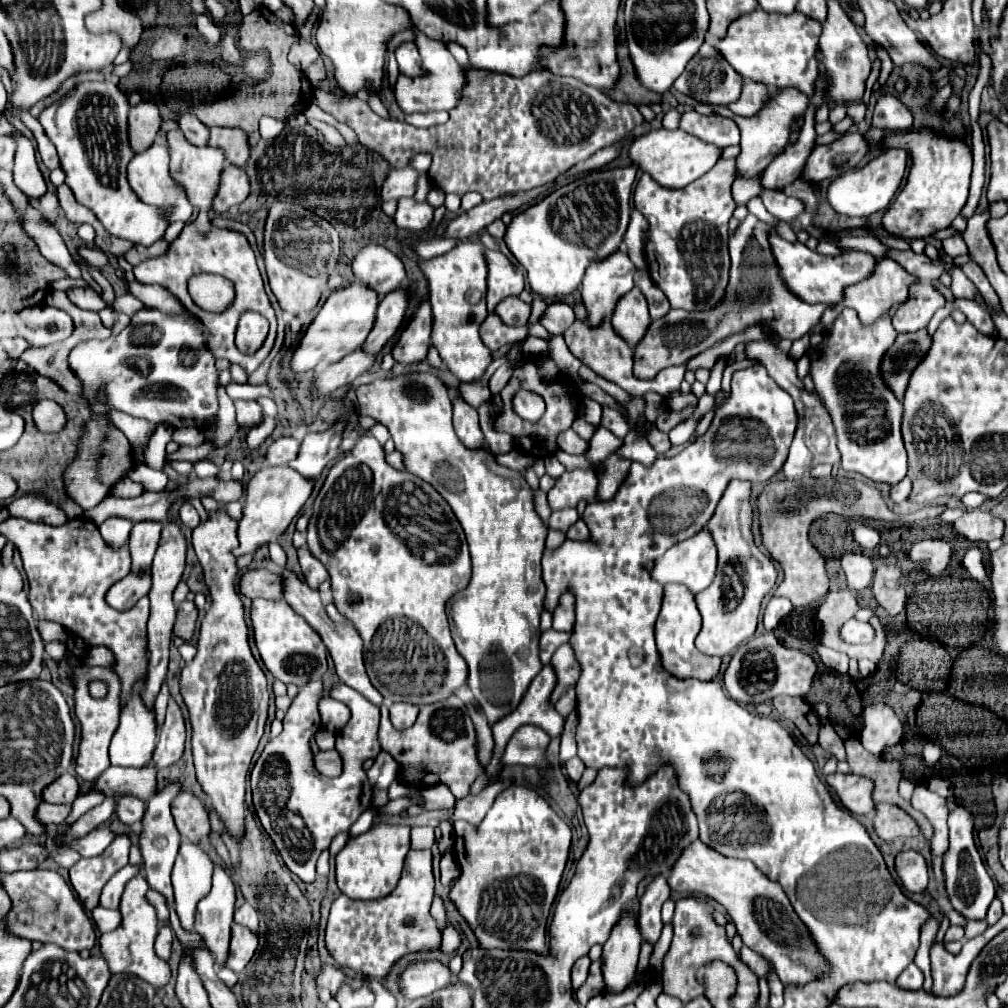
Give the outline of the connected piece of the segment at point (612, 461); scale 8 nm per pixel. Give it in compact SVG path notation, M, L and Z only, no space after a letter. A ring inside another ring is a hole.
M611 455L603 463L603 471L599 476L599 487L597 491L597 501L608 501L617 493L621 483L625 481L629 473L631 461L619 455Z

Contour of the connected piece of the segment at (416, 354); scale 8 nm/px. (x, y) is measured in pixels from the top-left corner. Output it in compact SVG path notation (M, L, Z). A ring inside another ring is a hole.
M421 303L415 317L401 331L397 345L393 347L393 359L403 365L419 365L425 361L431 347L433 313L429 303Z

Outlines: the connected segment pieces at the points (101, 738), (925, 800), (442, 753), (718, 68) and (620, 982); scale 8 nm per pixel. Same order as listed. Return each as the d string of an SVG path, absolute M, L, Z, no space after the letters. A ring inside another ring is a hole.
M79 663L73 667L73 681L75 681L75 715L83 727L83 739L79 745L79 755L77 755L77 775L85 781L97 779L107 767L109 767L109 743L113 733L119 727L119 703L117 703L117 693L121 691L117 675L105 667L93 667L93 669L83 669ZM91 681L103 681L107 685L107 695L103 699L95 699L89 693L89 683Z
M917 785L911 797L911 805L922 813L931 821L931 825L935 827L935 837L931 841L931 851L933 855L941 857L947 853L945 849L949 849L949 839L947 839L947 815L949 815L949 807L947 807L947 799L939 797L937 793L929 791L925 785Z
M451 695L443 701L437 701L433 705L421 707L417 723L411 729L397 731L389 719L389 709L386 705L380 707L380 724L378 730L379 745L383 751L391 753L399 763L399 773L415 783L415 787L427 787L445 783L453 791L457 799L469 795L471 783L477 779L477 775L483 771L479 759L477 759L477 747L475 747L475 729L471 723L471 717L467 715L467 707L457 695Z
M703 43L701 51L689 61L689 67L685 67L681 77L675 81L675 87L683 93L693 95L697 101L709 105L729 105L739 99L743 89L743 77L737 71L733 71L733 67L723 59L717 47L713 47L711 43Z
M631 911L623 913L603 945L603 977L609 993L627 989L637 973L641 933Z

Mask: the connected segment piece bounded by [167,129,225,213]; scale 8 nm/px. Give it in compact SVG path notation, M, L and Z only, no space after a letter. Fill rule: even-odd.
M179 129L167 133L167 142L170 150L169 169L171 176L175 181L179 181L179 183L185 187L185 191L189 191L189 201L193 203L193 207L195 207L197 211L209 213L211 203L213 203L213 197L217 195L217 189L219 189L221 173L223 173L223 169L225 169L225 163L223 163L223 149L219 149L219 147L209 147L209 145L195 147L195 145L191 145L191 143L185 139L185 135L183 135Z

